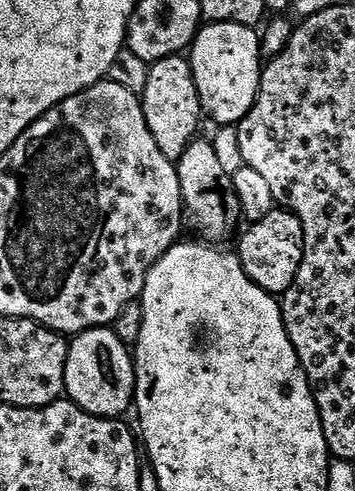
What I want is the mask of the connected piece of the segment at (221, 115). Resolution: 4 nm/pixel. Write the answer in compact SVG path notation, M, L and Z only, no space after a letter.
M223 21L203 24L188 50L188 60L203 114L211 117L215 126L237 126L256 103L262 82L264 56L259 30L249 25Z

